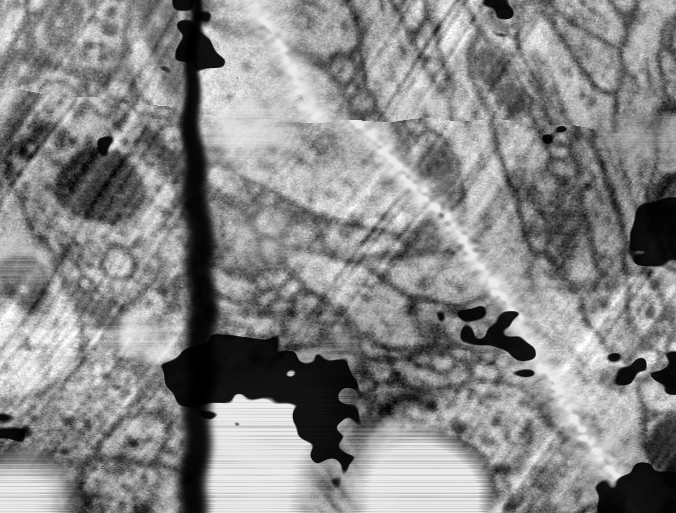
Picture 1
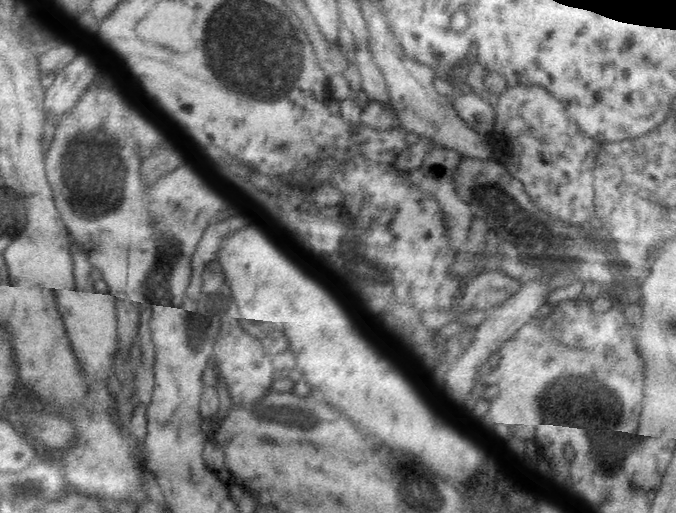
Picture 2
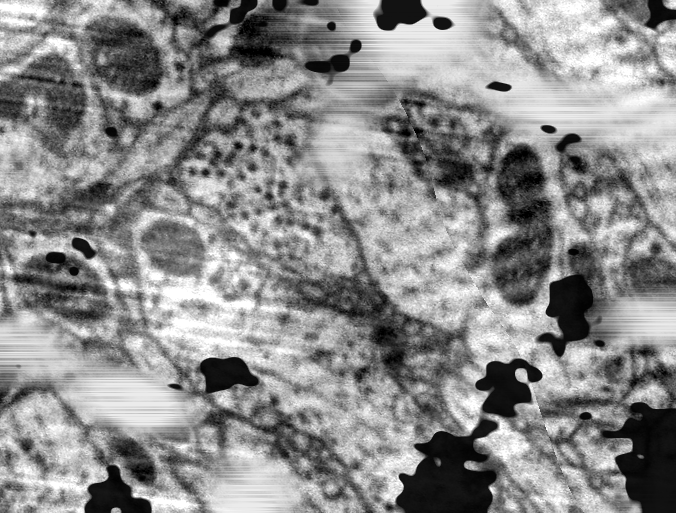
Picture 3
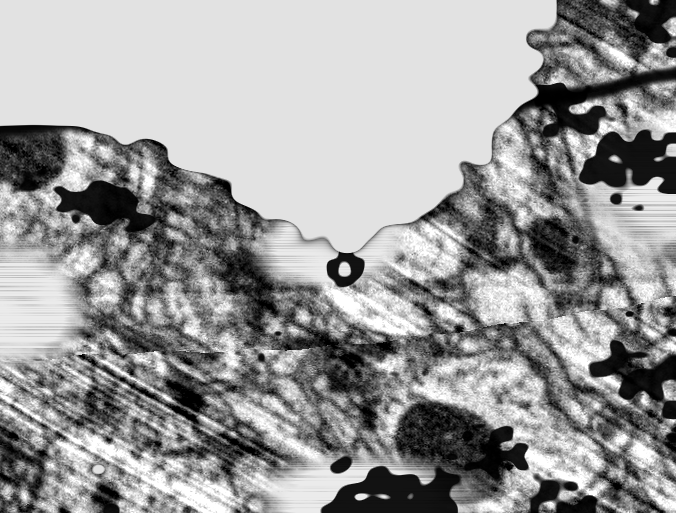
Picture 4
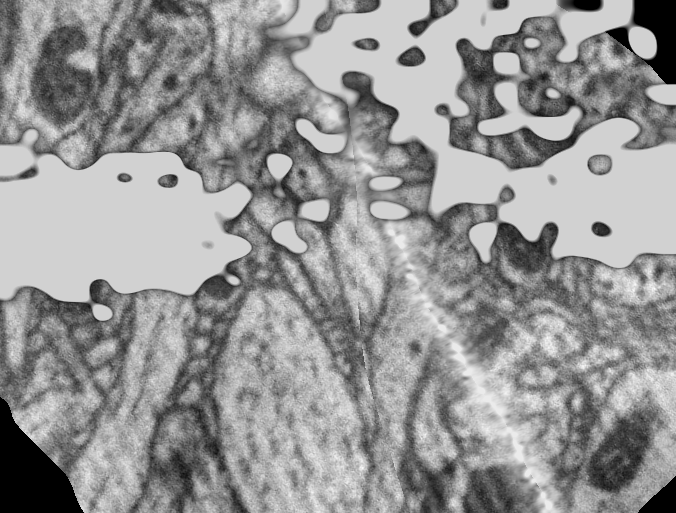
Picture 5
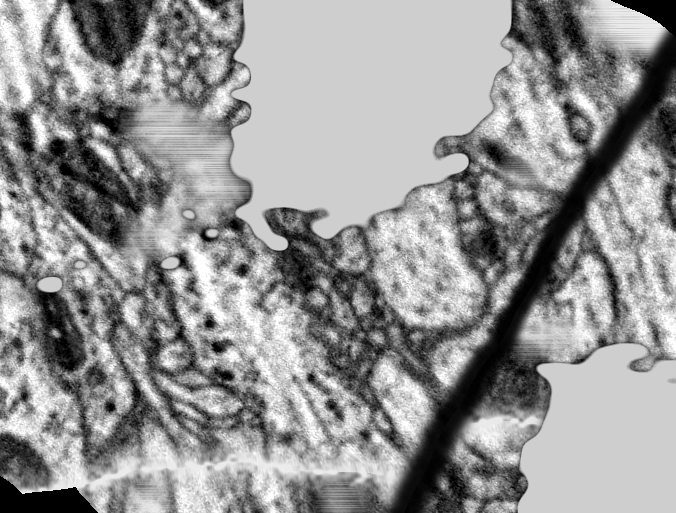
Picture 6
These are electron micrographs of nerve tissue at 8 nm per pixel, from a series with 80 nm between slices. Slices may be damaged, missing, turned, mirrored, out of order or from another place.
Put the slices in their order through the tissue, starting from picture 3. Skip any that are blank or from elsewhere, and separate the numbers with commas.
3, 6, 2, 4, 1, 5

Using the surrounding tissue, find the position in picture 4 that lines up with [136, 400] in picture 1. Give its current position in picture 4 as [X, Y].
[94, 369]

